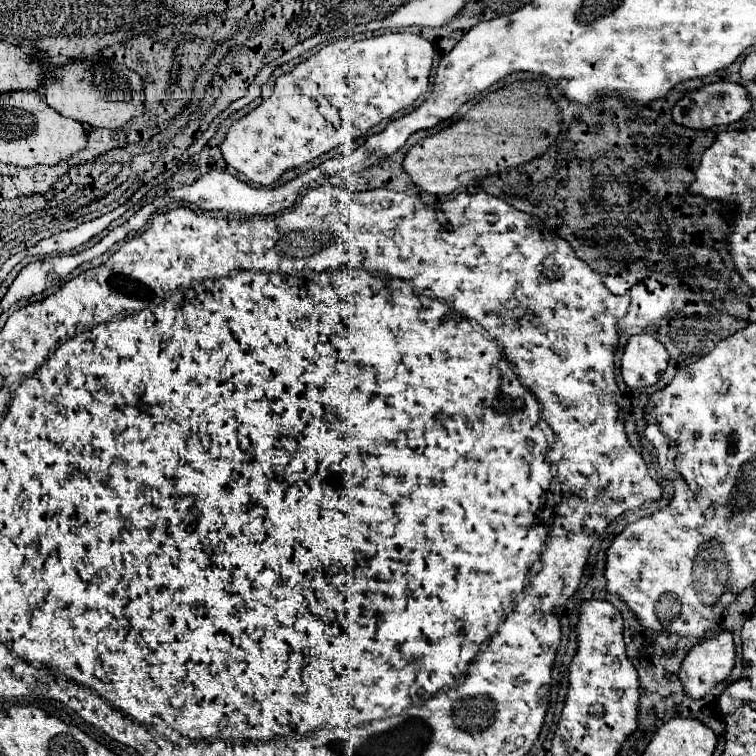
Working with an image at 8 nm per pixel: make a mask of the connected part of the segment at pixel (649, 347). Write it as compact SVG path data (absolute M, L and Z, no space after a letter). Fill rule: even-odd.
M633 335L621 357L621 375L627 387L641 389L655 385L669 365L669 353L653 335Z

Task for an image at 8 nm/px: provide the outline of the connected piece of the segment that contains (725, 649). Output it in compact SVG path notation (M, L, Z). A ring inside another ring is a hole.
M729 631L715 633L701 639L691 647L681 663L679 679L685 685L685 693L693 699L701 699L717 683L725 681L735 665L735 645Z

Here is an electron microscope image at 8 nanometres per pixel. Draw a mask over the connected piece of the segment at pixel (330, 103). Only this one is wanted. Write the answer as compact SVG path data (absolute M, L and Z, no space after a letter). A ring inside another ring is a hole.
M403 31L403 33L385 33L385 35L377 35L377 37L367 37L367 39L351 39L351 37L347 37L347 39L339 39L339 41L335 41L335 43L329 43L327 47L323 47L323 49L321 49L319 53L315 53L313 57L309 57L309 59L303 61L303 63L299 63L291 73L285 73L285 75L277 77L275 87L273 87L273 95L271 95L269 99L265 99L257 109L253 109L251 113L247 113L243 119L235 121L235 123L229 127L229 133L227 133L227 137L225 137L223 145L221 145L221 151L223 151L223 157L225 157L227 165L235 167L239 173L243 173L243 175L245 175L247 179L251 179L253 183L269 187L269 185L273 185L275 181L279 181L279 177L281 177L285 171L289 171L289 169L295 169L295 167L303 165L306 167L307 163L309 163L310 167L309 161L313 160L314 165L312 165L313 168L311 169L315 169L315 167L319 167L328 159L341 157L341 153L343 155L343 145L346 145L346 147L349 147L349 145L351 147L352 145L353 147L353 143L355 143L359 137L363 137L371 127L375 127L375 125L381 123L383 119L391 117L393 113L397 113L397 111L401 111L401 109L407 109L419 95L423 95L423 93L427 91L427 87L429 87L429 73L431 73L431 65L433 65L433 55L435 55L435 49L433 49L433 45L431 45L429 41L425 41L425 39L419 37L419 35L405 33L405 31Z

